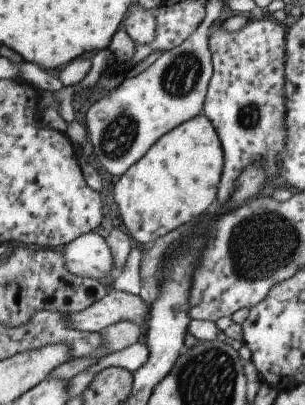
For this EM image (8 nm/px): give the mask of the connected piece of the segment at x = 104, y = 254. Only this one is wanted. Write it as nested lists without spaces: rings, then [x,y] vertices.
[[[95,232],[84,234],[64,248],[68,269],[80,277],[109,283],[118,273],[108,240]]]

